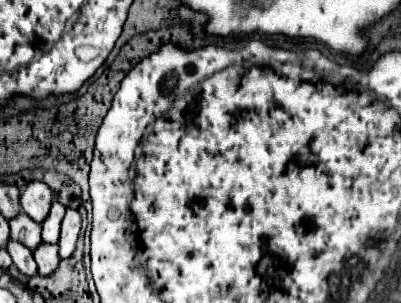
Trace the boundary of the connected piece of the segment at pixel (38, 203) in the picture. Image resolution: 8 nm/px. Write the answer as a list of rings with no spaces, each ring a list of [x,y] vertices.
[[[33,180],[33,182],[29,182],[29,184],[25,186],[25,190],[21,192],[23,212],[29,214],[35,222],[45,220],[45,216],[49,214],[51,202],[53,202],[53,192],[51,192],[51,188],[49,188],[45,182]]]

